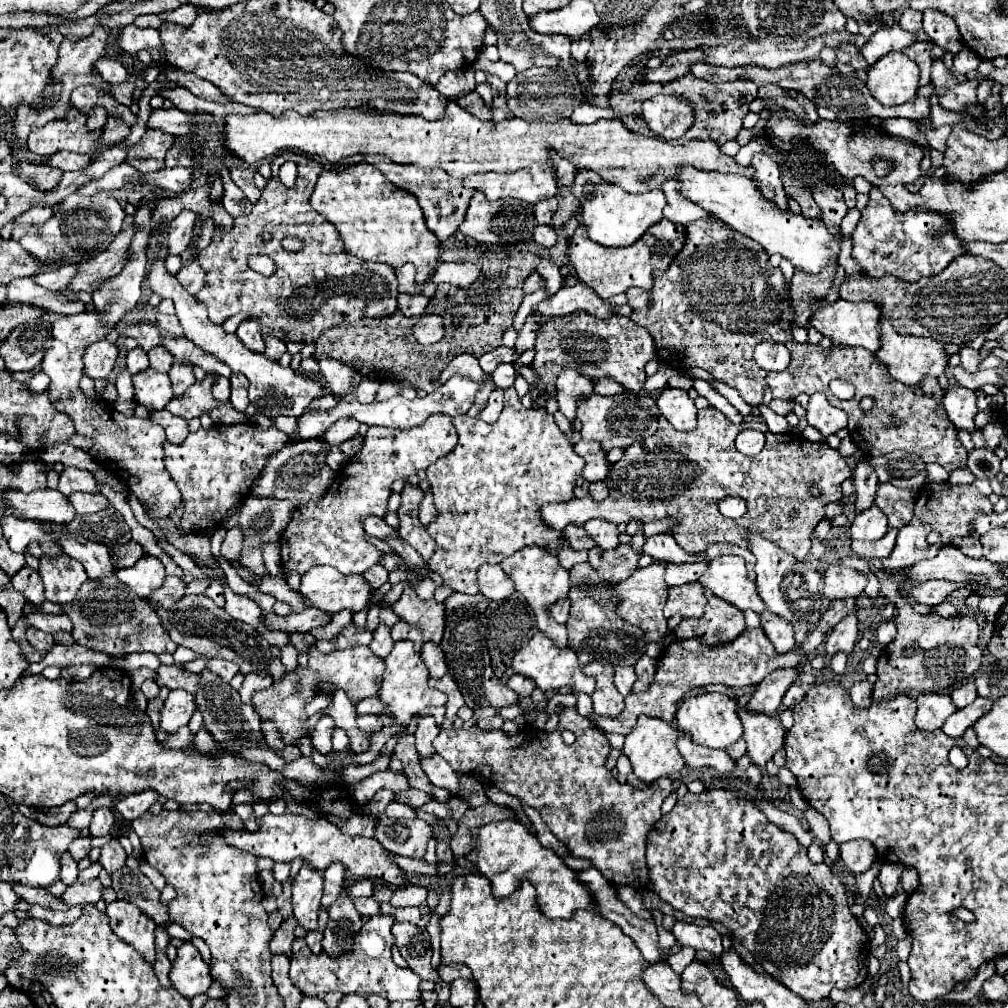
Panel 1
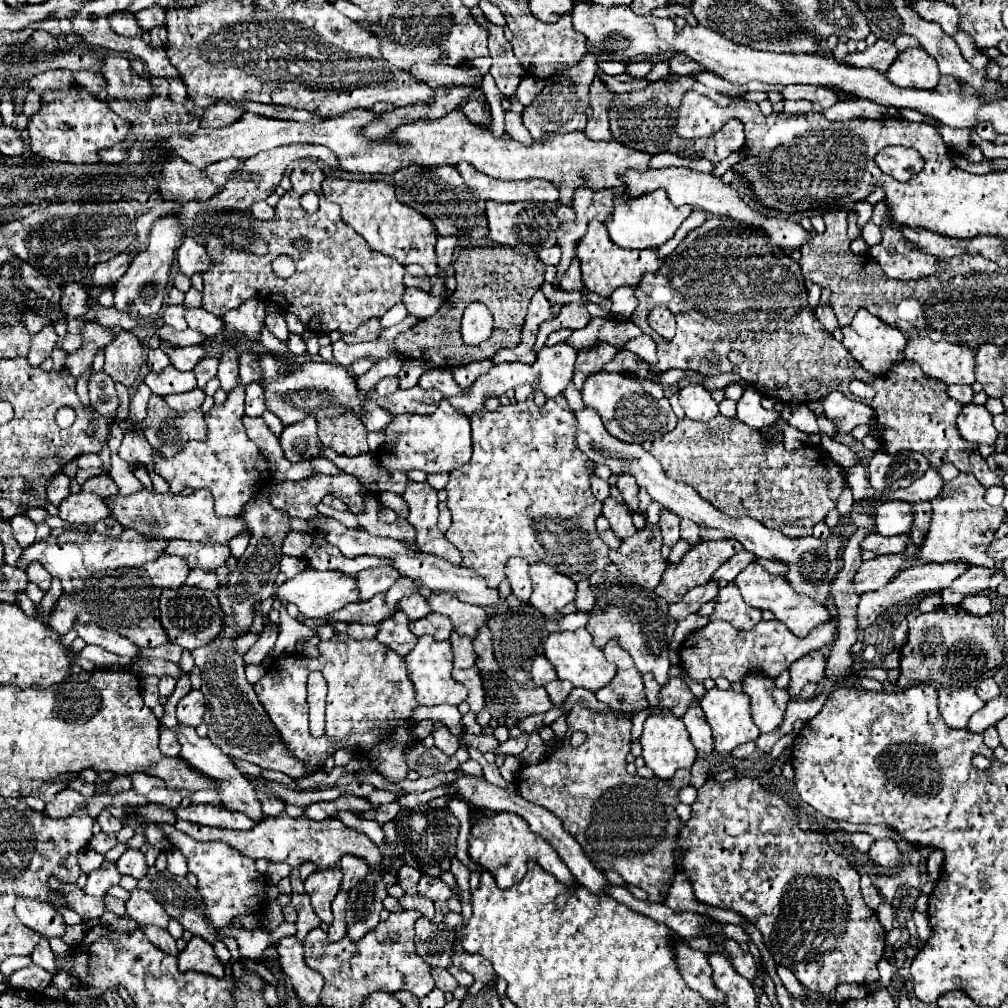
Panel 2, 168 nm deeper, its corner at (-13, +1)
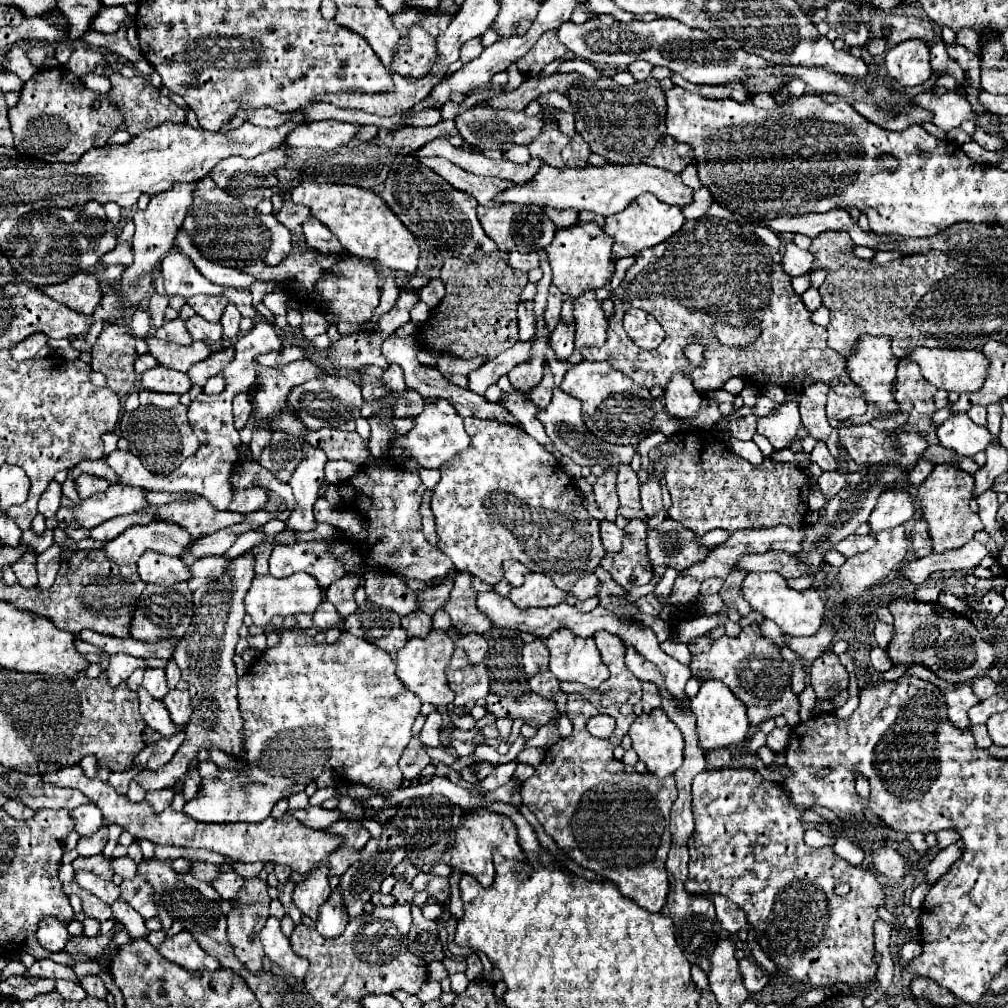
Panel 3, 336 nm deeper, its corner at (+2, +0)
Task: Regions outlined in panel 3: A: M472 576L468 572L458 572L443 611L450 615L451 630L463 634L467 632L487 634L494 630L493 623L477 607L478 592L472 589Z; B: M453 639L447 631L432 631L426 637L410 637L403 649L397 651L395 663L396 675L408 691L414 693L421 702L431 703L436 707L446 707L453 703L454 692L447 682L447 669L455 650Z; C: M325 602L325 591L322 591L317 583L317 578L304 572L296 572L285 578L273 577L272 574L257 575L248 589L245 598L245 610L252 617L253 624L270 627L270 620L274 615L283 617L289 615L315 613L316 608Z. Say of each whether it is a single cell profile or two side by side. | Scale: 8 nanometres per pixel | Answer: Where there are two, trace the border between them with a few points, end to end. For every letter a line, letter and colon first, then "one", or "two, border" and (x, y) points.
A: one
B: one
C: one

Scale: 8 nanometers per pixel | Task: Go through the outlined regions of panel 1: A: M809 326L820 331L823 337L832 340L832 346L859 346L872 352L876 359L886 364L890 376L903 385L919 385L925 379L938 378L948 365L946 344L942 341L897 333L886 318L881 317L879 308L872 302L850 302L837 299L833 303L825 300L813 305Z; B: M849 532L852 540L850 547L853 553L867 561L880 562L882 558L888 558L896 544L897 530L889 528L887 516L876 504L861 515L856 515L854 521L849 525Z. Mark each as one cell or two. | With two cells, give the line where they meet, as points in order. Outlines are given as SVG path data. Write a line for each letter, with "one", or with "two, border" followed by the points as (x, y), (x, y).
A: two, border (880, 315), (878, 327), (880, 329), (881, 345), (874, 353)
B: two, border (889, 528), (880, 538), (875, 540), (852, 540)

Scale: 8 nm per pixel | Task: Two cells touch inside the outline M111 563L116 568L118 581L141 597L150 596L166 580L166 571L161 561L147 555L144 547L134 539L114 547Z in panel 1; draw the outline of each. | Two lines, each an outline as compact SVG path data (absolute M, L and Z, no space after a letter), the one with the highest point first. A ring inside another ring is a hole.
M132 539L125 545L114 547L111 563L116 569L133 567L144 555L146 555L144 547Z
M144 555L133 567L117 568L115 575L133 593L147 598L166 580L164 565L156 557Z

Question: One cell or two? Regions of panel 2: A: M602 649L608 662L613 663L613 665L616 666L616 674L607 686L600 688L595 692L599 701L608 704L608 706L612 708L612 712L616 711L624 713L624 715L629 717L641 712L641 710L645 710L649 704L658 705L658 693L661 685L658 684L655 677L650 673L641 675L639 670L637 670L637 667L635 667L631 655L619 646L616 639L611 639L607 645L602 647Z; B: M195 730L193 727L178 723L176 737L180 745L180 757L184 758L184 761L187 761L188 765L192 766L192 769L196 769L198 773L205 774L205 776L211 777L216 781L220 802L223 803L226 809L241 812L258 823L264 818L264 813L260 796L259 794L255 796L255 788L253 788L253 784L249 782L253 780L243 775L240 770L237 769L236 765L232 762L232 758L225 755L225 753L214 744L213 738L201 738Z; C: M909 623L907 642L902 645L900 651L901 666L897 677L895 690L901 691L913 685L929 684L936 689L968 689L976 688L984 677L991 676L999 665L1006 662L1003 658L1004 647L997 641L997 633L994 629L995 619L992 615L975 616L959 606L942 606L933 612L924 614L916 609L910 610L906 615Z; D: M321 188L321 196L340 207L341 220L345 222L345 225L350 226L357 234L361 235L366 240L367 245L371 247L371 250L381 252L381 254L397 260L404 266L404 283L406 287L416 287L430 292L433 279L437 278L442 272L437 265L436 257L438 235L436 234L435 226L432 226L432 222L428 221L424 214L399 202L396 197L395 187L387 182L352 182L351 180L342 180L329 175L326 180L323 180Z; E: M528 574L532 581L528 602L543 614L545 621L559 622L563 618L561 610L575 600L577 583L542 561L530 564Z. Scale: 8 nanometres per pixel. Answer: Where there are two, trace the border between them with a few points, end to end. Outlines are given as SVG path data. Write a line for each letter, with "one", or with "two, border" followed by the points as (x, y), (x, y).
A: two, border (642, 675), (644, 694), (649, 703)
B: one
C: one
D: two, border (404, 266), (407, 264), (417, 264), (433, 278)
E: one

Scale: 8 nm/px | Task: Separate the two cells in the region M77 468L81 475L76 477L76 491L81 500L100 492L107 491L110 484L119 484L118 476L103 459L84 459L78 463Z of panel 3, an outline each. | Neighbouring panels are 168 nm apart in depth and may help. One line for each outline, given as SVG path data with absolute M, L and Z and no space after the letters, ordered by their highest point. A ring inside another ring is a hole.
M106 458L96 460L84 459L78 463L77 468L81 473L89 473L95 477L100 477L112 485L119 484L118 476L116 476L114 470L107 465Z
M81 473L79 477L76 477L76 491L81 500L84 500L92 495L97 495L100 492L107 491L110 487L108 481L95 477L89 473Z

